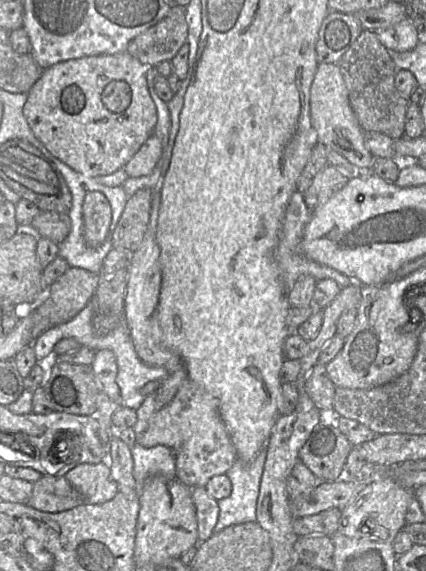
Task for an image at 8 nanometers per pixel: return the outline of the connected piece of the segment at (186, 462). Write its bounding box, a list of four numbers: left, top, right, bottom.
[136,377,236,487]

